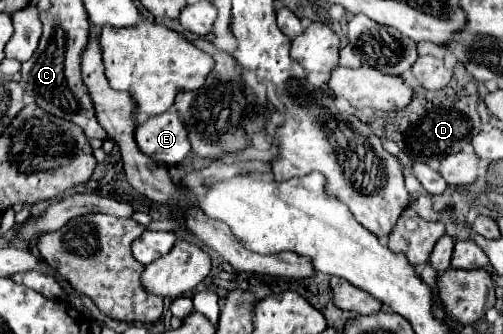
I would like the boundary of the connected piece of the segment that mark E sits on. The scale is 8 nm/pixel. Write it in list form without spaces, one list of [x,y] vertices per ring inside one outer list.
[[[175,110],[151,116],[141,122],[135,130],[135,140],[141,152],[161,160],[167,166],[179,164],[191,150],[187,128]]]

